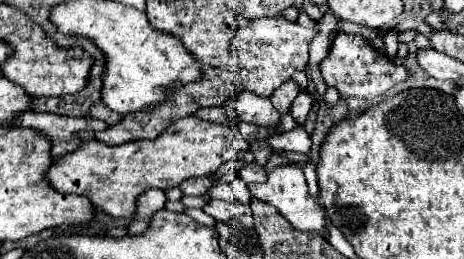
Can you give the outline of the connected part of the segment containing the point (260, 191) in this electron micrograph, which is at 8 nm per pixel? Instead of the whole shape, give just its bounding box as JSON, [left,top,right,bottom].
[251,165,325,233]

